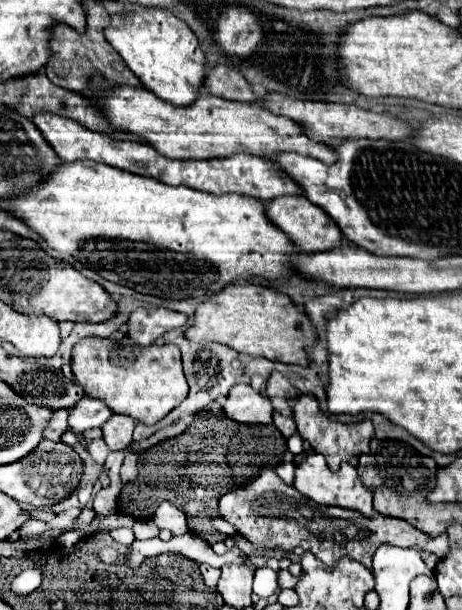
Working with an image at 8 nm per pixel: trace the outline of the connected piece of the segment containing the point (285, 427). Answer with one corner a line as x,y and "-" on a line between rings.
274,412
274,424
282,432
284,438
290,438
292,434
296,434
296,422
292,418
286,418
286,416

